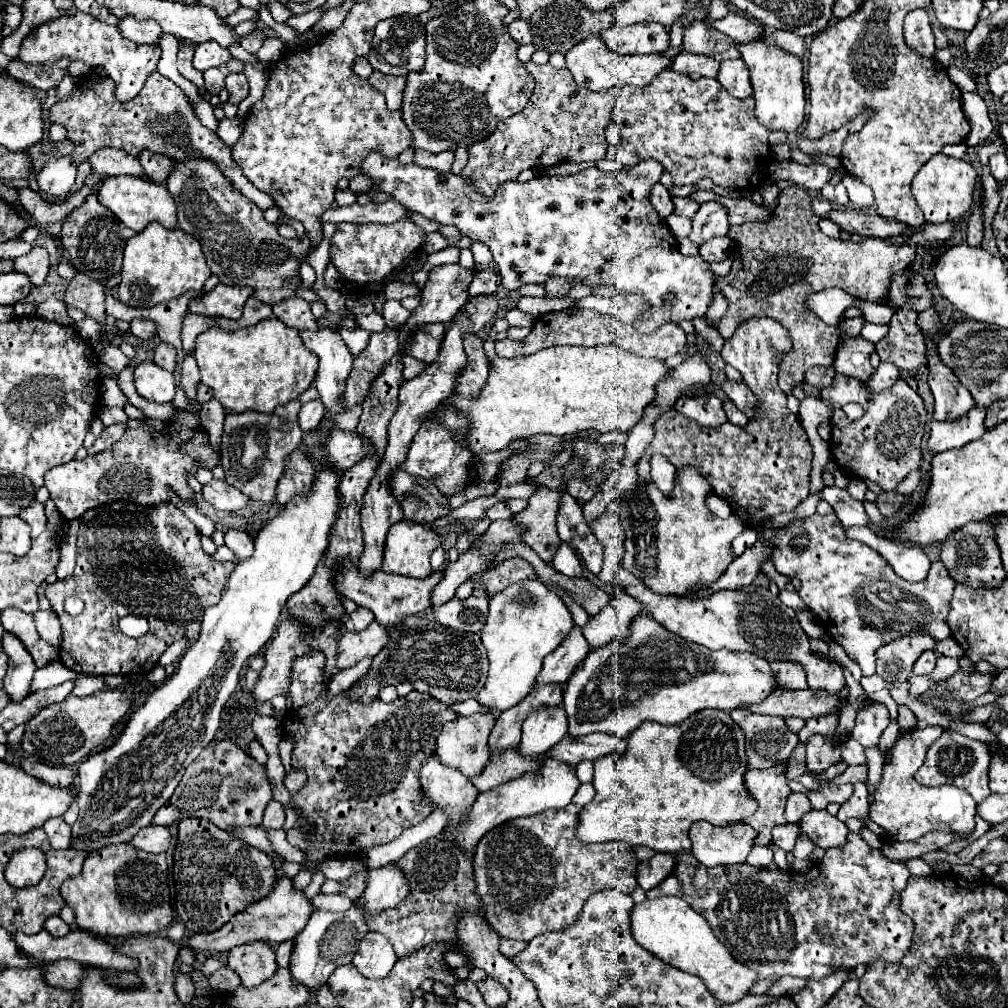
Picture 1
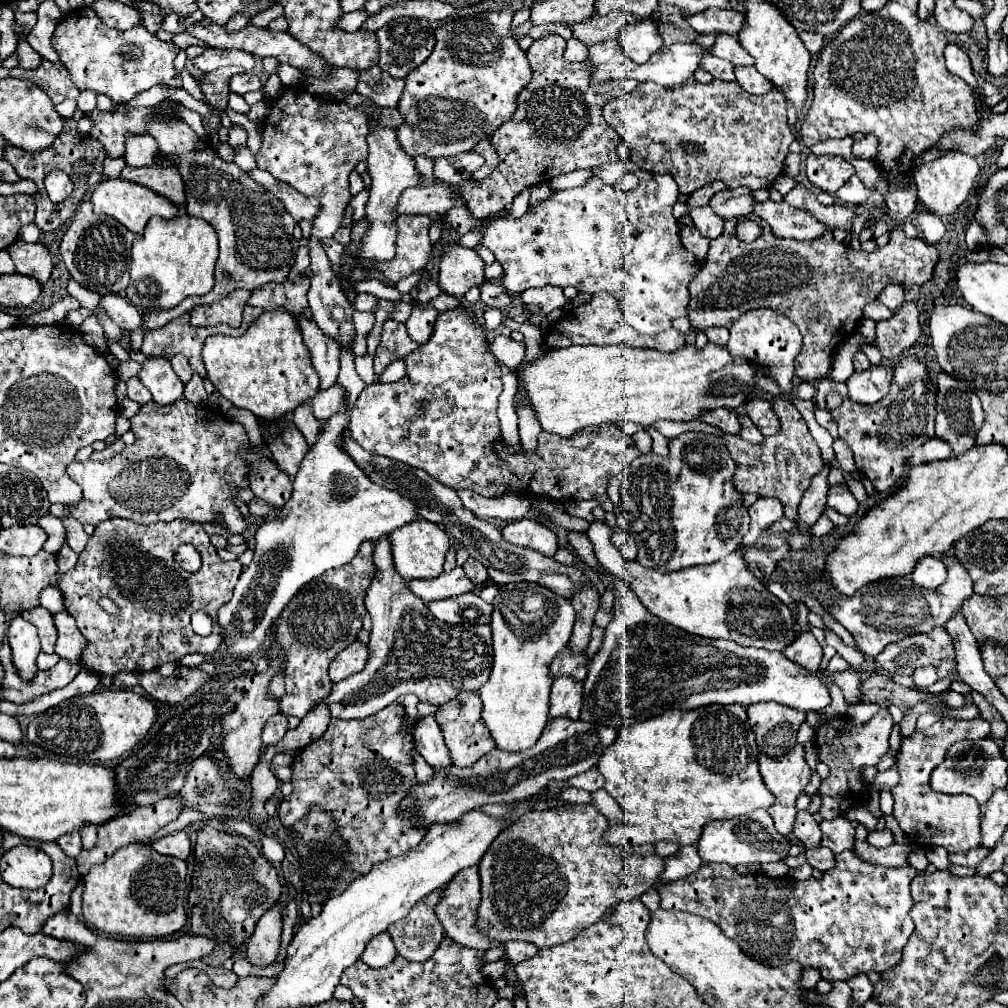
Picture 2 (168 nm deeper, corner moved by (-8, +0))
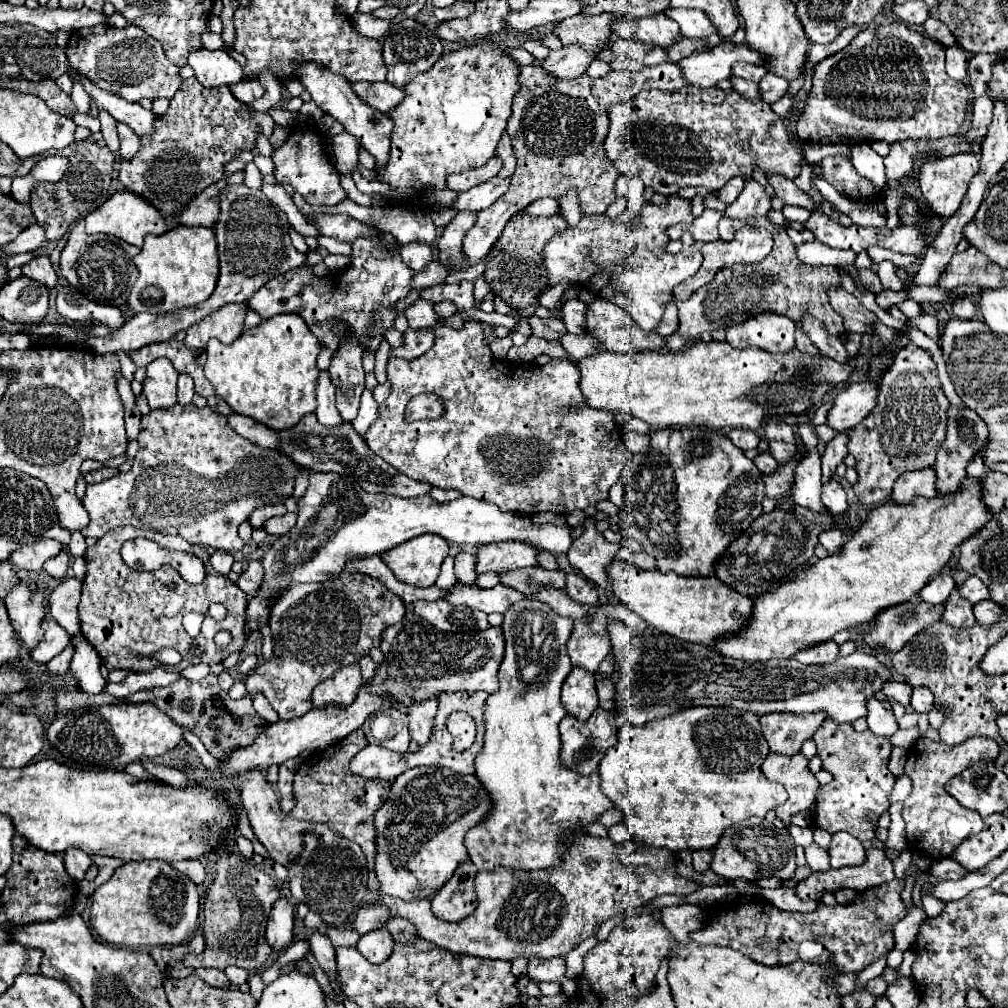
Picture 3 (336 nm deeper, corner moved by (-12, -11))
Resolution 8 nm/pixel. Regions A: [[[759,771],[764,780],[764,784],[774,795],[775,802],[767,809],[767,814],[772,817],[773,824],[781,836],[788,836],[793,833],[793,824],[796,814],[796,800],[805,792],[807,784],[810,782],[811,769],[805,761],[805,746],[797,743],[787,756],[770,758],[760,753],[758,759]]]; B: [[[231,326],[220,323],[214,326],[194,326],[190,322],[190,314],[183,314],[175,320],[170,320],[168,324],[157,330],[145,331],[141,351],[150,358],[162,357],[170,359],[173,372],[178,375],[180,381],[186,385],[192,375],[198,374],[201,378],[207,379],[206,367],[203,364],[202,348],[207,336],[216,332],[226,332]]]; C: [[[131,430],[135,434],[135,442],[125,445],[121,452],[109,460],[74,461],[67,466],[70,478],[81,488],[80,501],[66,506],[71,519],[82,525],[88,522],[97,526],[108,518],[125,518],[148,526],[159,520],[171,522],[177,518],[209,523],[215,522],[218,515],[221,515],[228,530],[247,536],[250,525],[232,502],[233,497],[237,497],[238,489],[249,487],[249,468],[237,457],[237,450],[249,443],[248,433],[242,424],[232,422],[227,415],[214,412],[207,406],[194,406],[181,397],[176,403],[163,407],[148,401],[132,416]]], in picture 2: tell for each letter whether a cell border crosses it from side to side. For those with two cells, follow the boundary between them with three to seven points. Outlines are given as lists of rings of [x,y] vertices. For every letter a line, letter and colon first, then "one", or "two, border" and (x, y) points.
A: one
B: two, border (169, 358), (176, 353), (181, 353), (195, 373)
C: one

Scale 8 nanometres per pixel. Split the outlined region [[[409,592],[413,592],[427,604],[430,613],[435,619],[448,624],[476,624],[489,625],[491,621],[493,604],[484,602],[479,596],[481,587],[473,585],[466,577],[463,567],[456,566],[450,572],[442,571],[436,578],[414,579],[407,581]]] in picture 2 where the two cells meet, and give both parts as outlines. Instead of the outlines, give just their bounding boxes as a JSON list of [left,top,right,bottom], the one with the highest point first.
[[407,565,481,605],[427,592,493,625]]

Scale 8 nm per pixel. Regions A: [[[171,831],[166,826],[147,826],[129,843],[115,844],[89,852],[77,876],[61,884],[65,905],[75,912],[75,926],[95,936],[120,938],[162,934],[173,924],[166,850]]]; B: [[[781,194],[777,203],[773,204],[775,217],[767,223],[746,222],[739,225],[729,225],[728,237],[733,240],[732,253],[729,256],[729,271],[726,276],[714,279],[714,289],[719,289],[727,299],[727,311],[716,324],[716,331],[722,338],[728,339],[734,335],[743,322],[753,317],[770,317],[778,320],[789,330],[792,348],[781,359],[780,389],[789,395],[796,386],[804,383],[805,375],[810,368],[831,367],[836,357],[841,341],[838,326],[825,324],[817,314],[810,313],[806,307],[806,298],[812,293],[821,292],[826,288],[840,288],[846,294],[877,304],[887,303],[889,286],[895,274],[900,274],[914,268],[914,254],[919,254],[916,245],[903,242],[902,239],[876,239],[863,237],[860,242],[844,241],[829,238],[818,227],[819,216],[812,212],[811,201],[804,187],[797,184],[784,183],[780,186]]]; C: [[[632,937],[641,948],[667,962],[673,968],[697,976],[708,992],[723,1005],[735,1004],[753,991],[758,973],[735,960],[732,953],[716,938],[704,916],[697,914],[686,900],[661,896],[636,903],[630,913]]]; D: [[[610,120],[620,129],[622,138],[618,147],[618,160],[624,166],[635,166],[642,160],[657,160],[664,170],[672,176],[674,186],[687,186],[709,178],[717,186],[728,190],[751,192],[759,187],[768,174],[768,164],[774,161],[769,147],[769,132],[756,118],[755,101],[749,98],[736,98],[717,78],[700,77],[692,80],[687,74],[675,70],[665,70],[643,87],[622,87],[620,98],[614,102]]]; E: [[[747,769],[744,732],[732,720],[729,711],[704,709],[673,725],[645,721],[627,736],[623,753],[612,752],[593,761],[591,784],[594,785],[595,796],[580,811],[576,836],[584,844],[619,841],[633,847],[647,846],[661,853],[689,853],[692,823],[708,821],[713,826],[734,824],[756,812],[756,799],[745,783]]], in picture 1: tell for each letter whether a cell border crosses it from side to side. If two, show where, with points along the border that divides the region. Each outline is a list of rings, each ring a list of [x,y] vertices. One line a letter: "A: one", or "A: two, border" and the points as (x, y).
A: two, border (129, 843), (145, 851), (165, 853)
B: one
C: one
D: one
E: one

